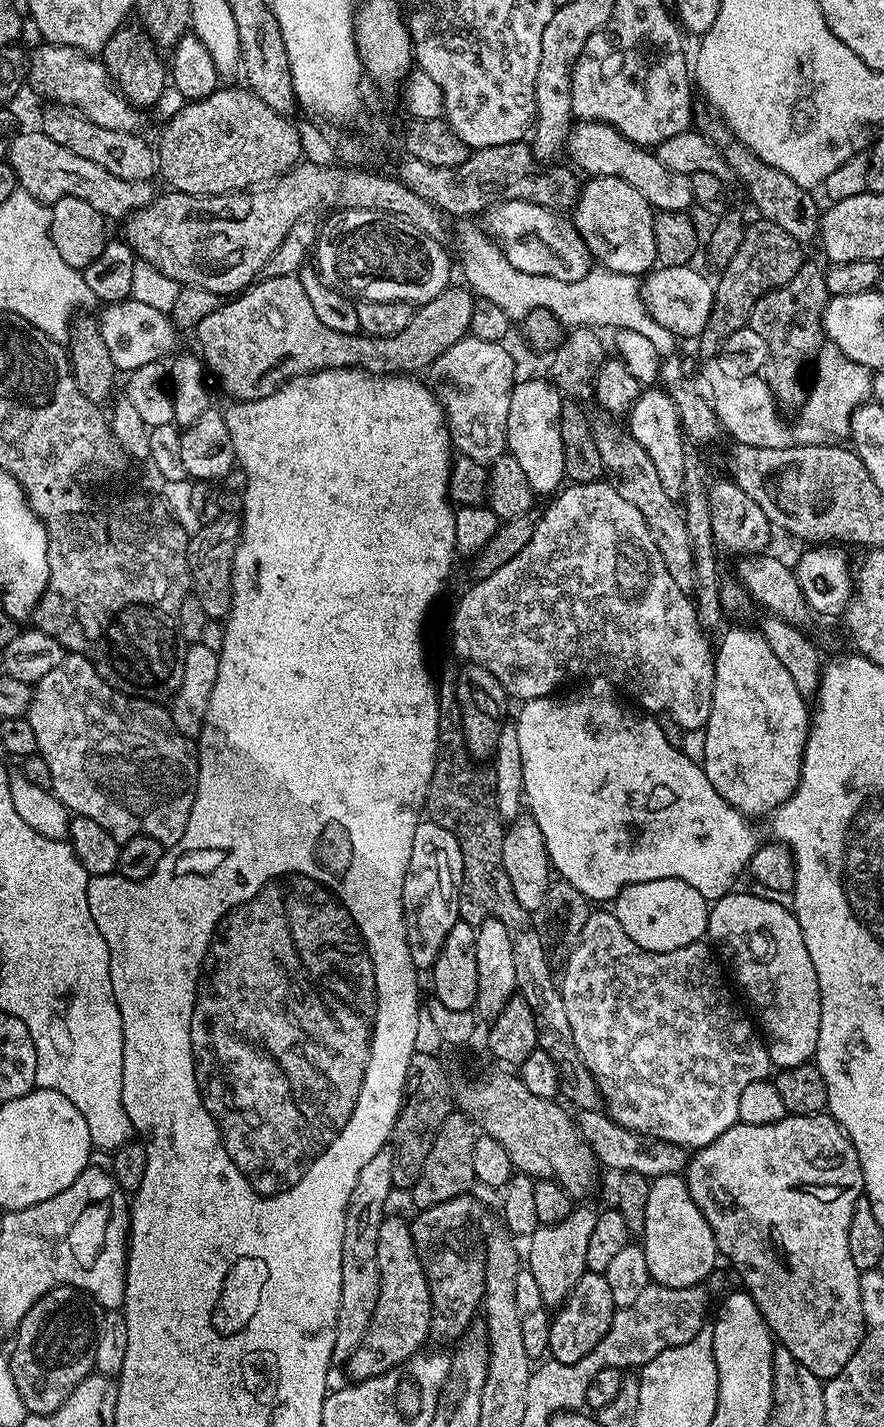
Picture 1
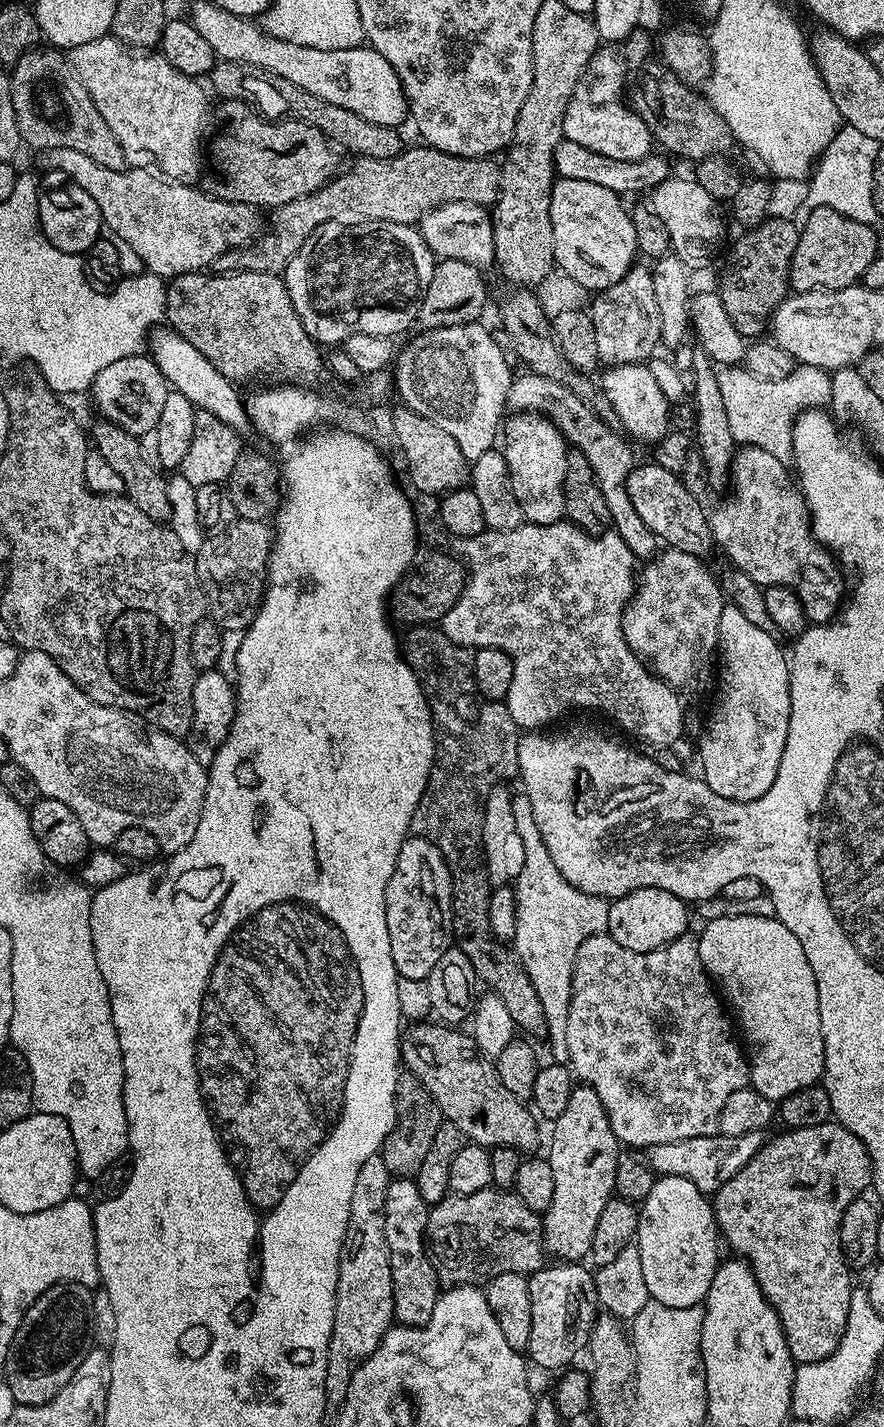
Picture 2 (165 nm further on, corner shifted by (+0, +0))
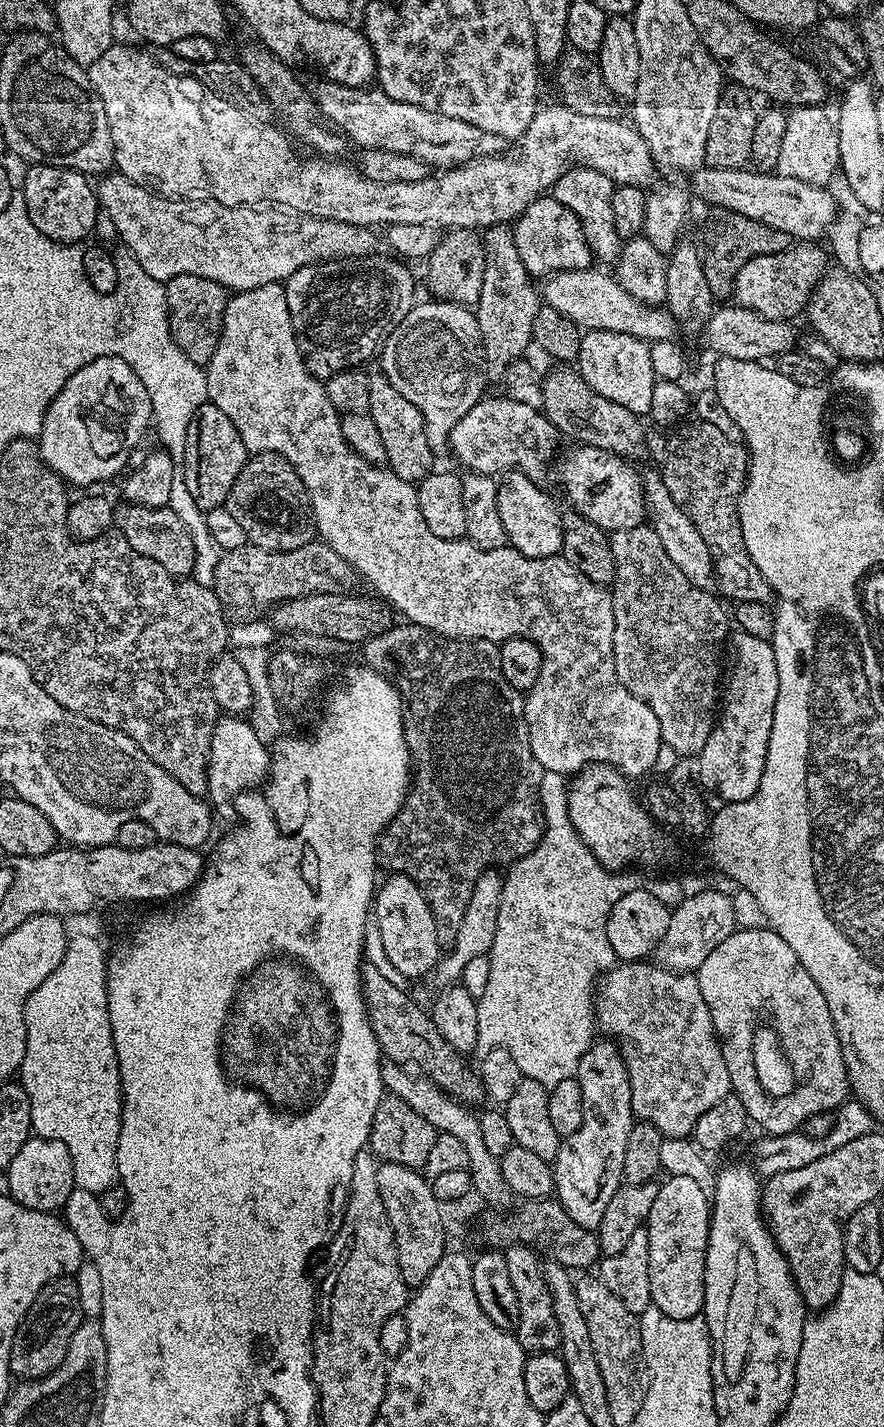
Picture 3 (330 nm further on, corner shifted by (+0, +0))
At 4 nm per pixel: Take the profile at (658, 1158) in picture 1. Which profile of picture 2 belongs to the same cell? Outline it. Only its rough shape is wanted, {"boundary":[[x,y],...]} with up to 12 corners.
{"boundary":[[764,1132],[699,1136],[646,1149],[657,1177],[705,1194],[730,1182]]}

